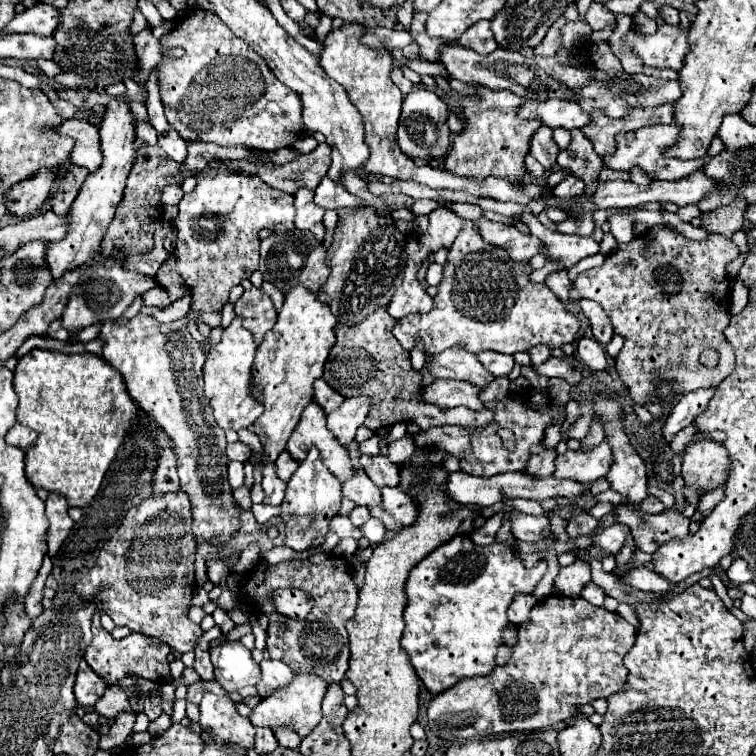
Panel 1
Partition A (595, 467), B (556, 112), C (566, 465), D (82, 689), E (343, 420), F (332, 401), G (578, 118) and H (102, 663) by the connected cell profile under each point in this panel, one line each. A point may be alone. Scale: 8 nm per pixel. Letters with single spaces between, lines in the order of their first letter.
A C
B G
D
E
F
H

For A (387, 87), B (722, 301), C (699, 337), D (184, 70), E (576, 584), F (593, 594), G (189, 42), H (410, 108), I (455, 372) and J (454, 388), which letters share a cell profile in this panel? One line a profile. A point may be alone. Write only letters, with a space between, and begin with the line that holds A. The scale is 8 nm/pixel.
A
B C
D G
E
F
H
I
J

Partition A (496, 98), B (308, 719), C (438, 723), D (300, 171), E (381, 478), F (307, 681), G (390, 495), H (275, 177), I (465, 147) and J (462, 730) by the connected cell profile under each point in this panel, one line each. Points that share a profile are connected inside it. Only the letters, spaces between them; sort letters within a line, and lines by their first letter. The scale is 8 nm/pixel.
A I
B F
C J
D H
E
G

